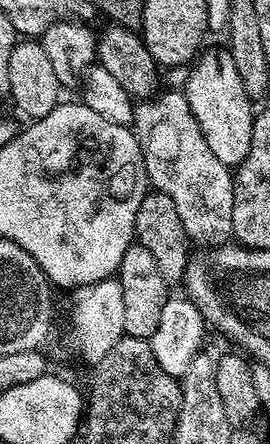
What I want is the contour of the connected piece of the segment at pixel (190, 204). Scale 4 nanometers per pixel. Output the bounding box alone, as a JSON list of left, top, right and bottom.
[132,91,233,242]

